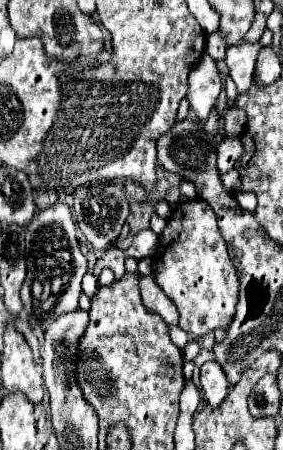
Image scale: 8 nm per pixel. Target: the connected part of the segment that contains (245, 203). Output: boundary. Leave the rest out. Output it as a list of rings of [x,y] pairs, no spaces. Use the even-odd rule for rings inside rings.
[[[238,191],[235,194],[238,204],[244,210],[253,212],[257,206],[257,198],[254,193]]]

